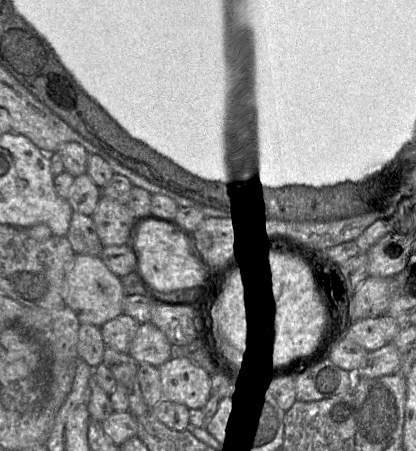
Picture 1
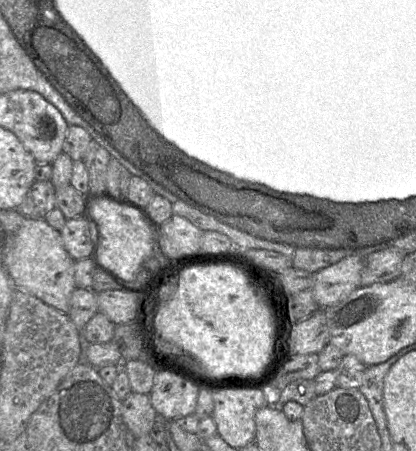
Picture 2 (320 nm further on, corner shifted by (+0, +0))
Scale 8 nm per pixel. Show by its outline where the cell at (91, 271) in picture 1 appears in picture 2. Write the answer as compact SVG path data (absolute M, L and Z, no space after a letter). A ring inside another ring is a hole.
M25 218L4 258L2 267L16 288L68 314L70 297L76 289L74 262L65 249L60 231L51 227L45 219Z

